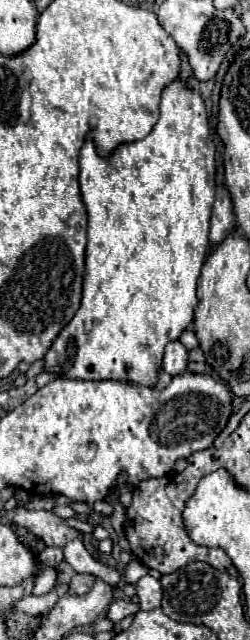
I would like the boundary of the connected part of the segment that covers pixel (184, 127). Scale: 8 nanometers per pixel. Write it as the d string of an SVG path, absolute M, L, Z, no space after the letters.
M174 80L162 90L160 100L160 118L152 132L136 142L120 144L110 156L100 156L96 152L96 144L86 138L84 148L80 150L80 190L86 204L87 220L87 246L86 246L86 272L84 272L84 292L82 292L82 306L74 314L74 318L68 322L68 326L56 336L54 344L46 352L46 370L52 374L64 374L64 378L80 378L80 380L130 380L144 386L156 384L156 374L160 370L164 346L172 340L178 340L184 328L194 318L194 308L198 304L196 296L196 282L200 276L200 268L208 254L208 226L210 226L210 214L214 204L216 191L216 166L214 166L214 154L216 146L210 134L208 124L208 112L204 106L204 98L184 80Z

